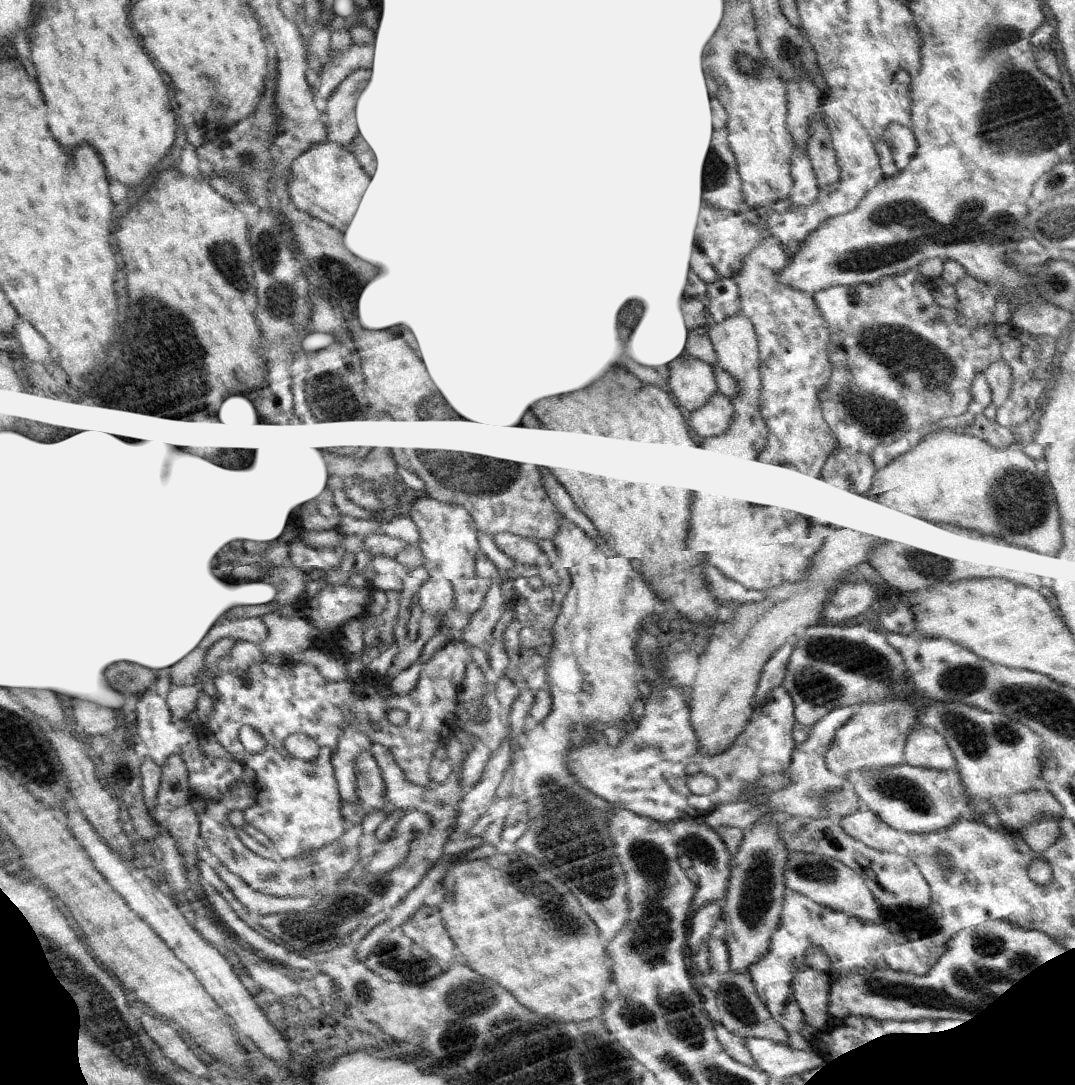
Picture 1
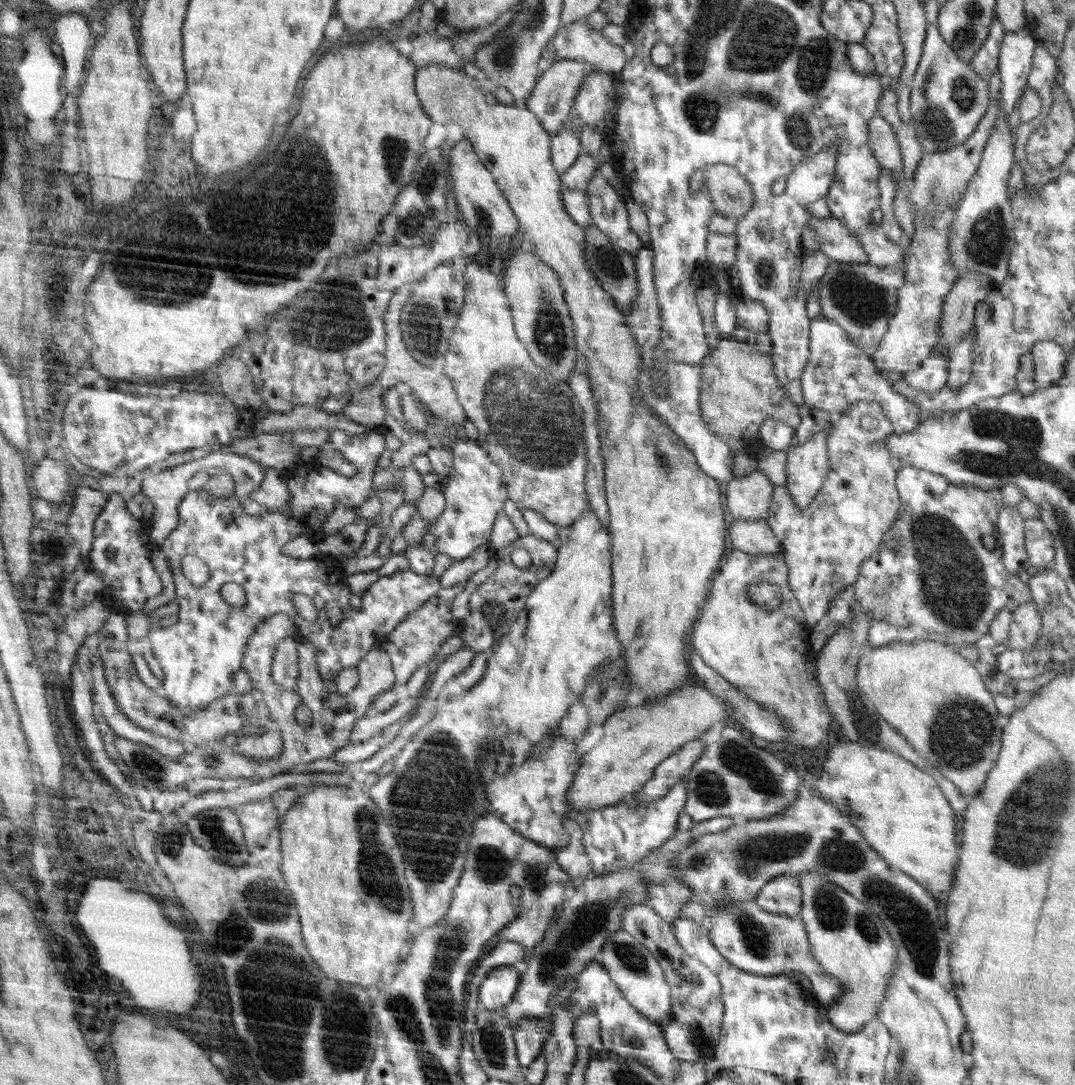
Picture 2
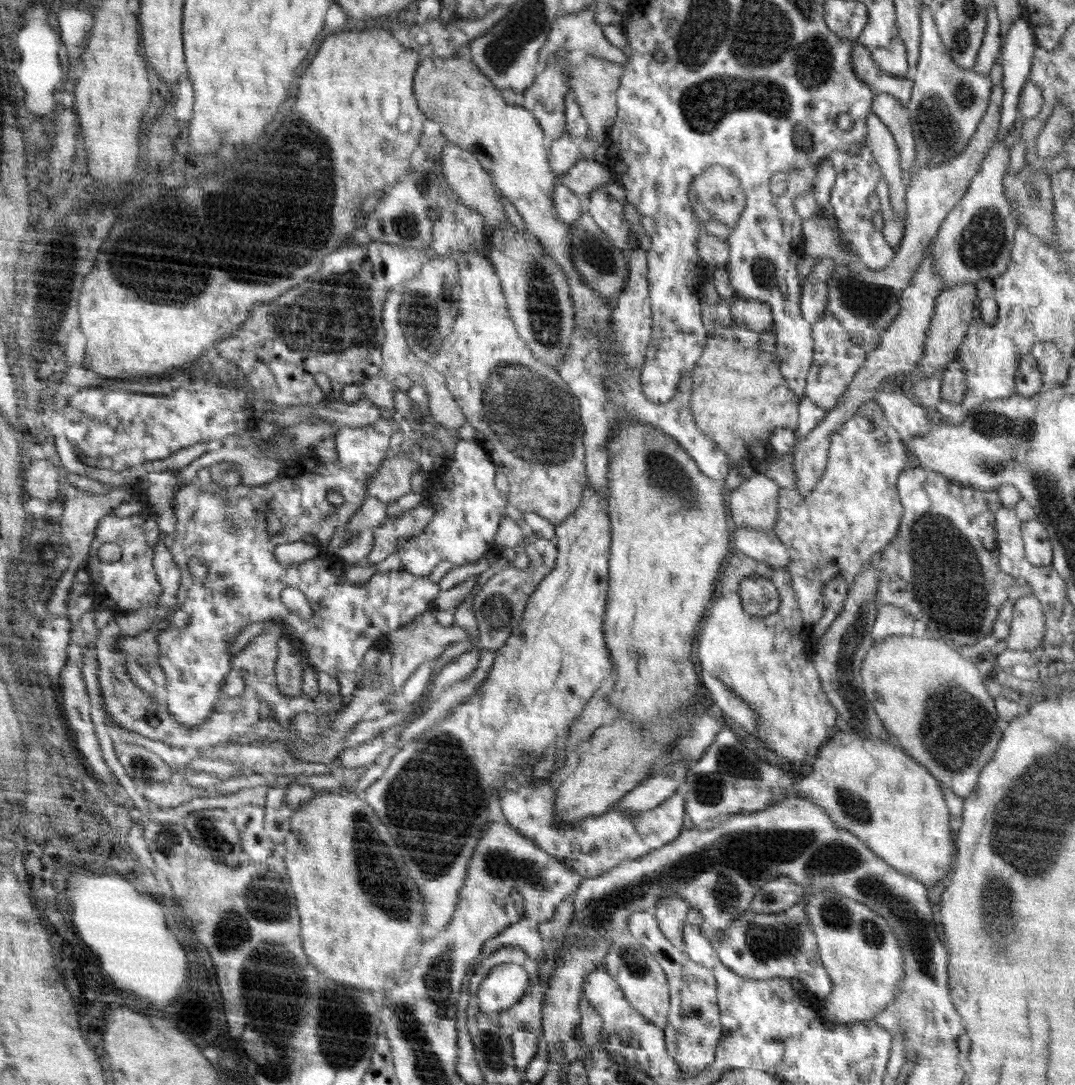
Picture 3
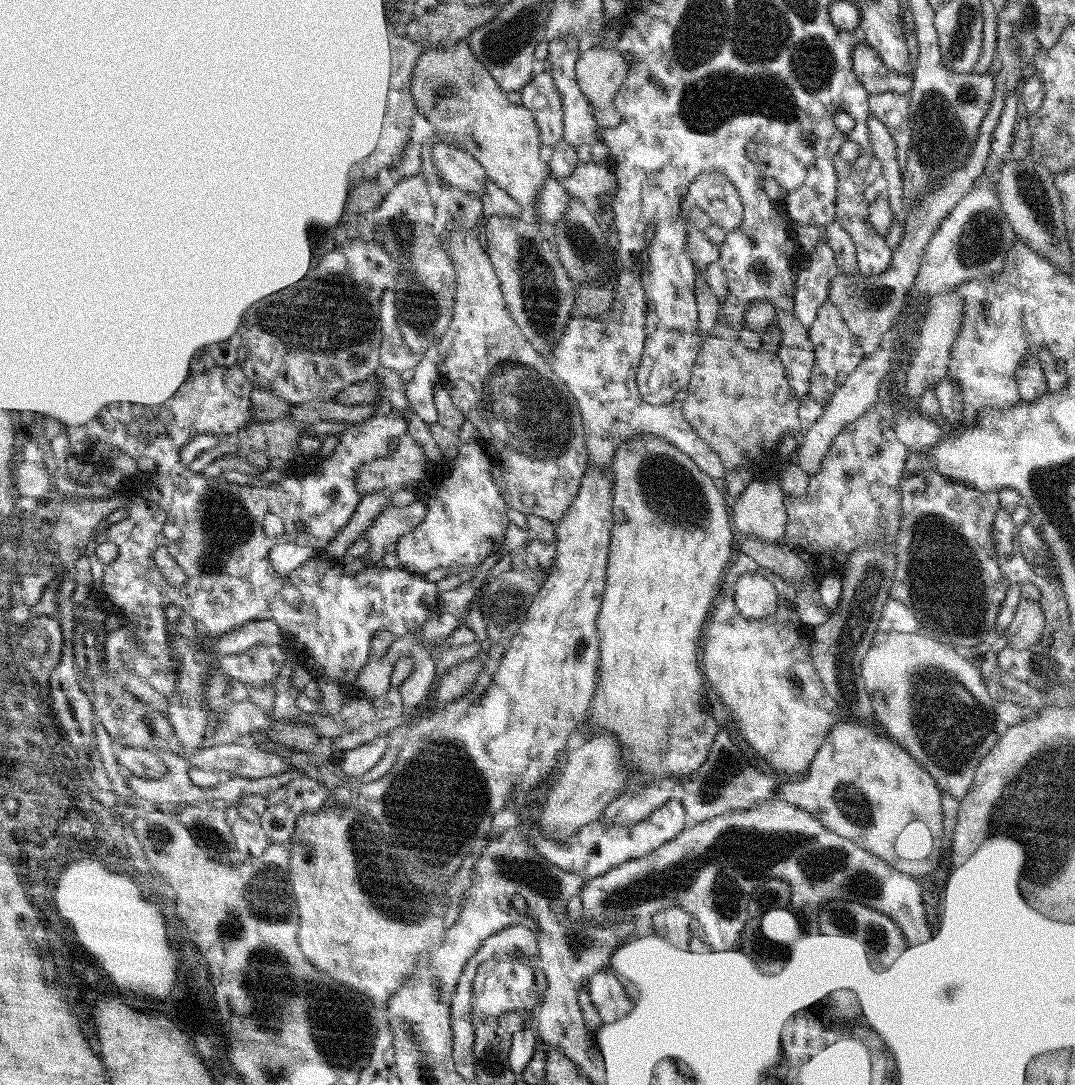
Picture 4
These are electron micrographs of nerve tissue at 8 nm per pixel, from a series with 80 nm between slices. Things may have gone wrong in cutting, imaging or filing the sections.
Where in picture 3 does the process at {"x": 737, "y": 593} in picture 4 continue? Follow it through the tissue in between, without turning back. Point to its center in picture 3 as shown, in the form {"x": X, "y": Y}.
{"x": 758, "y": 596}

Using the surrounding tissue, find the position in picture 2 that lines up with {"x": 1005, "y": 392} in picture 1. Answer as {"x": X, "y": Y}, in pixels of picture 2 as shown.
{"x": 1020, "y": 642}

